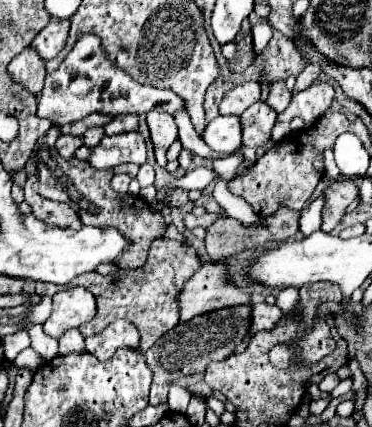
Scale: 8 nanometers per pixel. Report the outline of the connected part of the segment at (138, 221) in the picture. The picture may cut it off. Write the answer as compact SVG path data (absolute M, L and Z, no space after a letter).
M53 126L45 136L41 136L35 142L33 160L37 162L37 170L39 170L37 192L43 198L67 202L73 210L79 210L81 222L87 224L87 226L115 226L119 232L129 234L133 246L131 246L131 250L127 250L127 254L117 264L121 268L143 266L153 240L165 234L163 216L155 214L141 196L119 194L119 192L111 190L111 186L109 186L111 170L95 170L85 160L77 160L77 158L65 160L63 156L59 156L57 150L55 150L57 136L59 136L59 130Z

